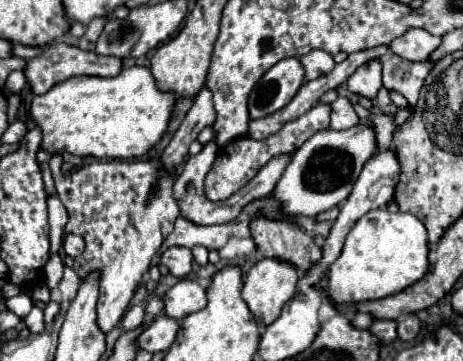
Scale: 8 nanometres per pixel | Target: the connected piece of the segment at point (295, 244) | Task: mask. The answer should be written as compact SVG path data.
M257 217L251 221L251 235L263 257L291 263L299 271L309 269L321 257L321 249L295 223Z

